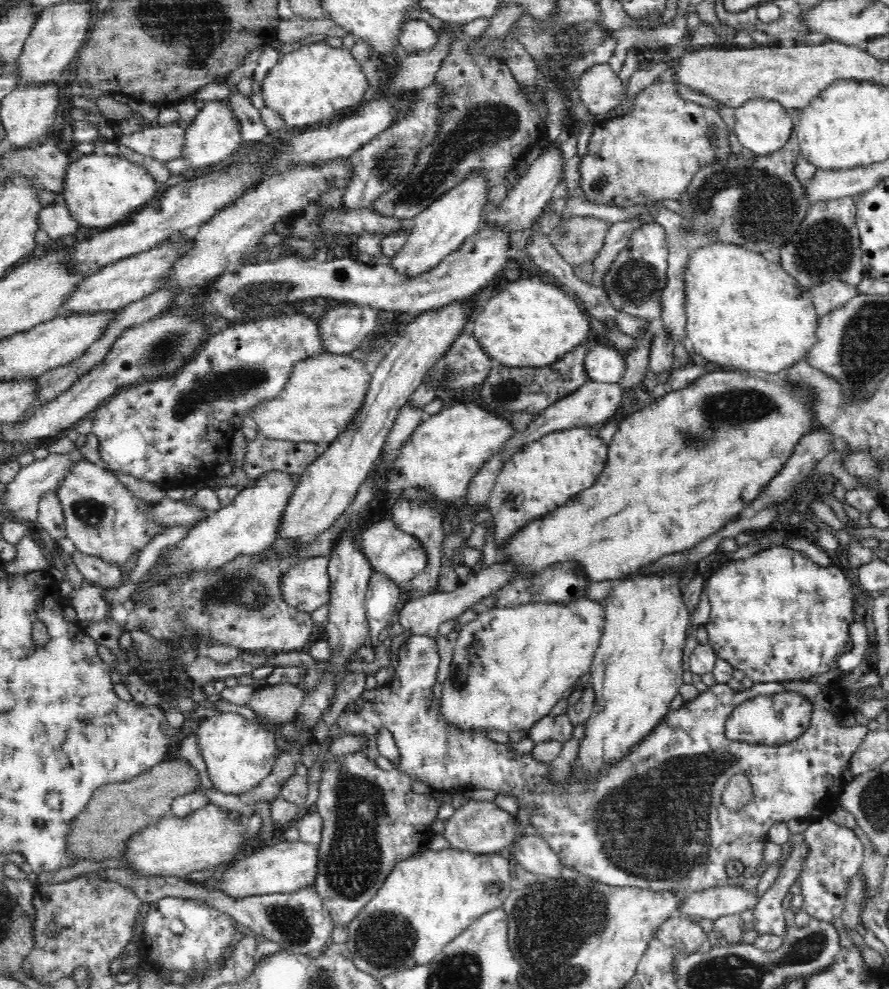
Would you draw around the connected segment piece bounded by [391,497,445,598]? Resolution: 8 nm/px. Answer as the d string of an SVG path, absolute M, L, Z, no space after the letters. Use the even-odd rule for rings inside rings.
M398 498L395 504L391 508L392 520L395 525L404 532L410 533L421 544L421 547L426 553L426 566L422 573L415 576L408 583L402 587L402 592L408 592L420 598L429 594L429 590L437 584L439 570L441 566L440 559L442 558L443 540L445 533L442 528L442 506L428 506L425 503L414 502L413 500L406 500L404 498Z

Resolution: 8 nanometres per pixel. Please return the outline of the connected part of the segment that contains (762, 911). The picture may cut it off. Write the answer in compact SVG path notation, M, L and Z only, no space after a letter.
M805 841L793 846L793 851L780 868L778 878L765 894L760 897L756 906L752 908L752 929L758 935L770 933L782 938L785 936L787 930L782 899L796 882L808 851L808 844Z

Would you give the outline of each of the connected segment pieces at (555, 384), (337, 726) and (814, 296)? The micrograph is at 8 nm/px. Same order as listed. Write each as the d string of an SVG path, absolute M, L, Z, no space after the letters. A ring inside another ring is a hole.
M583 344L576 347L572 352L565 354L558 362L545 367L516 367L494 361L493 366L478 395L484 403L483 408L490 412L532 412L540 413L564 398L567 394L574 392L587 380L583 367L583 358L588 347Z
M412 635L408 638L407 642L401 646L398 650L398 666L396 666L394 680L390 680L390 684L382 684L382 687L374 687L372 690L364 690L361 696L348 704L343 713L337 718L334 725L330 726L328 745L336 738L336 736L342 736L344 732L353 732L353 734L366 734L369 737L368 747L362 751L370 758L374 759L378 763L378 767L386 769L387 771L392 769L400 769L411 776L414 780L420 780L425 782L431 788L431 790L437 792L446 792L452 794L454 792L464 792L472 789L491 789L496 794L505 794L513 796L518 803L519 808L530 808L532 814L530 816L530 824L536 828L538 835L540 835L550 845L552 851L554 851L562 863L567 869L573 868L580 874L584 874L586 877L592 877L594 880L599 880L600 883L606 884L612 887L635 887L642 890L650 890L653 892L671 891L674 894L683 894L687 890L692 891L704 891L710 888L717 887L742 887L748 878L757 872L758 865L764 860L764 850L766 850L766 844L768 844L768 832L774 824L778 822L788 822L793 818L807 818L810 820L817 820L820 817L828 816L835 807L838 807L839 794L843 790L842 782L842 769L843 766L851 759L854 752L860 748L867 732L868 726L862 724L856 724L854 726L843 726L840 724L840 718L845 709L847 709L845 703L844 691L842 692L842 698L839 700L832 700L828 694L823 692L823 686L818 684L810 684L804 681L788 681L784 684L777 686L772 683L756 683L752 688L745 689L743 691L731 693L728 684L716 683L714 686L708 688L708 690L701 692L698 698L684 702L683 705L674 711L670 711L662 722L658 724L654 732L647 737L642 744L640 744L625 760L621 763L616 763L608 770L606 770L606 776L600 776L598 782L592 784L580 784L573 779L568 779L564 784L555 784L550 781L550 764L542 764L538 760L532 757L532 754L524 754L521 756L518 752L509 750L506 746L506 740L493 740L488 735L468 735L467 732L460 732L455 727L442 724L438 720L438 706L436 699L432 693L432 688L436 684L438 669L440 668L440 652L438 652L438 644L434 637L430 636L416 636ZM780 688L783 691L795 692L807 698L812 703L812 712L810 717L809 727L806 732L803 732L802 736L784 744L783 746L763 746L763 745L749 745L743 742L730 742L725 734L725 724L729 719L730 714L734 708L738 708L742 702L750 698L754 698L758 695L772 695L776 689ZM382 729L389 730L394 737L394 742L398 746L398 753L400 753L400 759L396 762L386 758L386 756L379 753L378 744L376 744L376 736ZM735 774L745 774L750 781L752 787L752 796L748 801L748 804L741 806L738 810L730 809L730 807L724 804L722 801L722 794L726 784L730 782L730 778ZM729 860L738 860L744 864L744 871L736 878L730 878L726 873L726 864Z
M838 279L819 282L807 289L815 306L817 318L826 316L832 309L846 304L852 297L858 295L857 285Z

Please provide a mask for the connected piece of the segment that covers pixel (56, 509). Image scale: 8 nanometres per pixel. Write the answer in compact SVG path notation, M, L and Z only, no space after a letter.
M46 492L39 501L38 524L45 528L50 536L58 541L67 536L63 504L56 492Z

